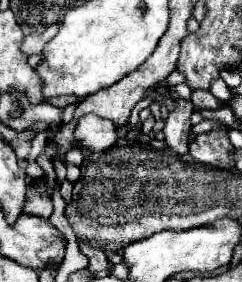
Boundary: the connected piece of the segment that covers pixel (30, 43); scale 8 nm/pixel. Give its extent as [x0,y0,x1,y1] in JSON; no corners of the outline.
[22,25,58,55]

